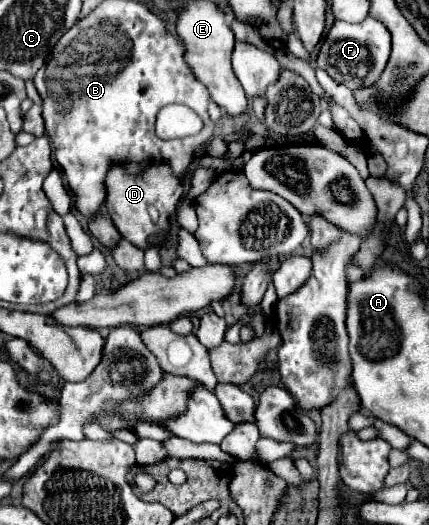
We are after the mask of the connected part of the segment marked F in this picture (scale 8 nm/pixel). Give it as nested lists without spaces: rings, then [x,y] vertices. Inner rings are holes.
[[[366,18],[360,24],[348,24],[348,22],[336,22],[326,40],[322,42],[322,48],[318,52],[318,66],[326,70],[336,82],[348,86],[350,90],[356,90],[360,86],[372,86],[378,82],[380,74],[386,68],[390,56],[390,32],[388,28],[376,20]]]

